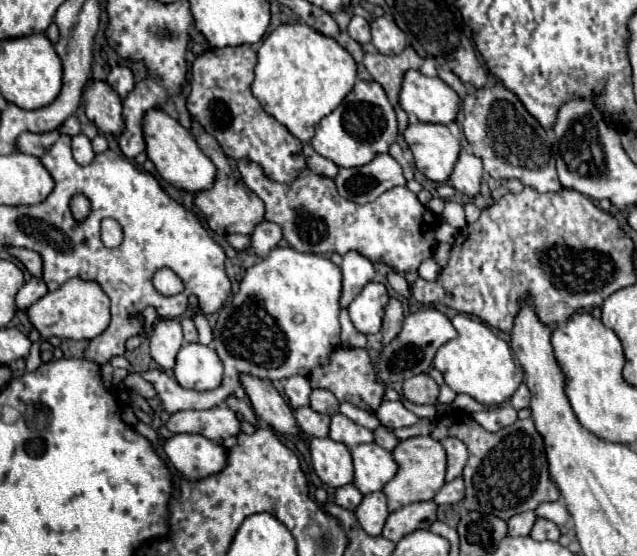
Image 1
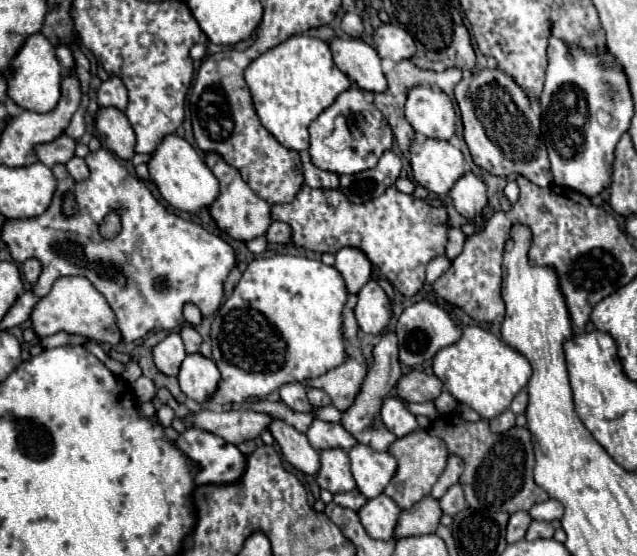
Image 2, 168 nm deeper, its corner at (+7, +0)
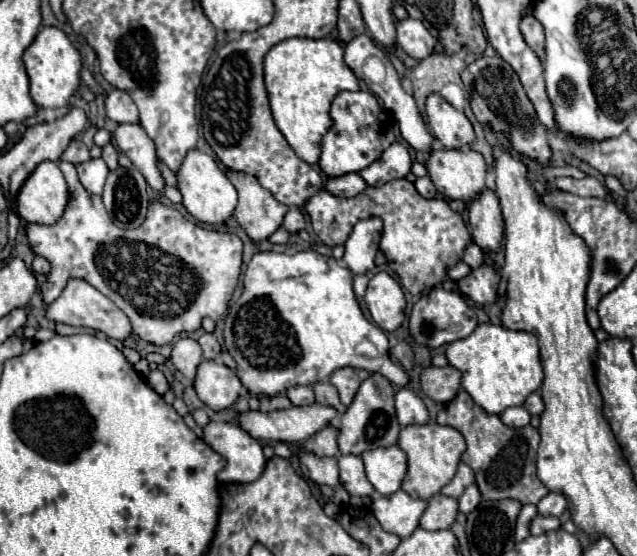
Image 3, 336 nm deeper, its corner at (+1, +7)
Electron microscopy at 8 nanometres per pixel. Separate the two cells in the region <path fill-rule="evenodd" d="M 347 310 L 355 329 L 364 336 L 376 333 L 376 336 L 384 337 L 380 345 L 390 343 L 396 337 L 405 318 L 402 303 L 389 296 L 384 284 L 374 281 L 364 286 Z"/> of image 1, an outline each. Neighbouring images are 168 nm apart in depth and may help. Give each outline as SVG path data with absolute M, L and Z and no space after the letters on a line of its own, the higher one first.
M373 281L365 285L347 307L355 329L367 337L370 333L380 335L387 300L389 294L384 284Z
M389 296L379 335L380 338L384 337L384 339L379 342L380 345L390 343L396 337L402 328L404 318L402 303L396 297Z

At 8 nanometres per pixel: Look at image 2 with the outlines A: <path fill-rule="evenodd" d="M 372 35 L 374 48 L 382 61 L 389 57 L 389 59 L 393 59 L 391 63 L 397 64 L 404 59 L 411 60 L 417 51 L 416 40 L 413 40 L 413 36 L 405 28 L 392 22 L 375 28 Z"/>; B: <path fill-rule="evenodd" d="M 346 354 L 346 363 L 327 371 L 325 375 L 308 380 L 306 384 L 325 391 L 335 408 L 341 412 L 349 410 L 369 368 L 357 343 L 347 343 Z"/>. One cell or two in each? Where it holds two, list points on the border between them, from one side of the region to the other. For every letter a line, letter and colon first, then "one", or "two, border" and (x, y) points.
A: one
B: one

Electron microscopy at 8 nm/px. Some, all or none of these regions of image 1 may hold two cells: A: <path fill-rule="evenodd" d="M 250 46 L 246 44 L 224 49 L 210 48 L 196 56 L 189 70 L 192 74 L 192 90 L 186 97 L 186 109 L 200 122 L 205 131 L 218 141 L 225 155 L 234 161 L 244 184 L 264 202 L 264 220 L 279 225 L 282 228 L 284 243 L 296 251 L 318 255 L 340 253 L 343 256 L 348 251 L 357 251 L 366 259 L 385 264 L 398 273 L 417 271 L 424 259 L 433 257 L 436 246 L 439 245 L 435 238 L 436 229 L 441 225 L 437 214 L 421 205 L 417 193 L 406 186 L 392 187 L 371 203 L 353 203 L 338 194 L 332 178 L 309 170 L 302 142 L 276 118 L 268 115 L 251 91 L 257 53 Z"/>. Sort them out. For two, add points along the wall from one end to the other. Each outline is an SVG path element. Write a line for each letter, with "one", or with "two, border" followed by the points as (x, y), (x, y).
A: two, border (235, 163), (240, 158), (250, 158), (261, 167), (268, 177), (288, 183), (307, 166)

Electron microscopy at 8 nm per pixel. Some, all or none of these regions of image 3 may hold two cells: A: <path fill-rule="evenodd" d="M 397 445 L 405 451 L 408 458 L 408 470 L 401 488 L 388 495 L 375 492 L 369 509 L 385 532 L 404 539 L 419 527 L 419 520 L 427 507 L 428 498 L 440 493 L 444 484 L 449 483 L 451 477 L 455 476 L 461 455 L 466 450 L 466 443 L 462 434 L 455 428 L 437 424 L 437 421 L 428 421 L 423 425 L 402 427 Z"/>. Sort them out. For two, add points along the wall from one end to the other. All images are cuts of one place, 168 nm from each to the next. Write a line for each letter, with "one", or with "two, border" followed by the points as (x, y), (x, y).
A: two, border (400, 490), (406, 491), (412, 497), (427, 500)

